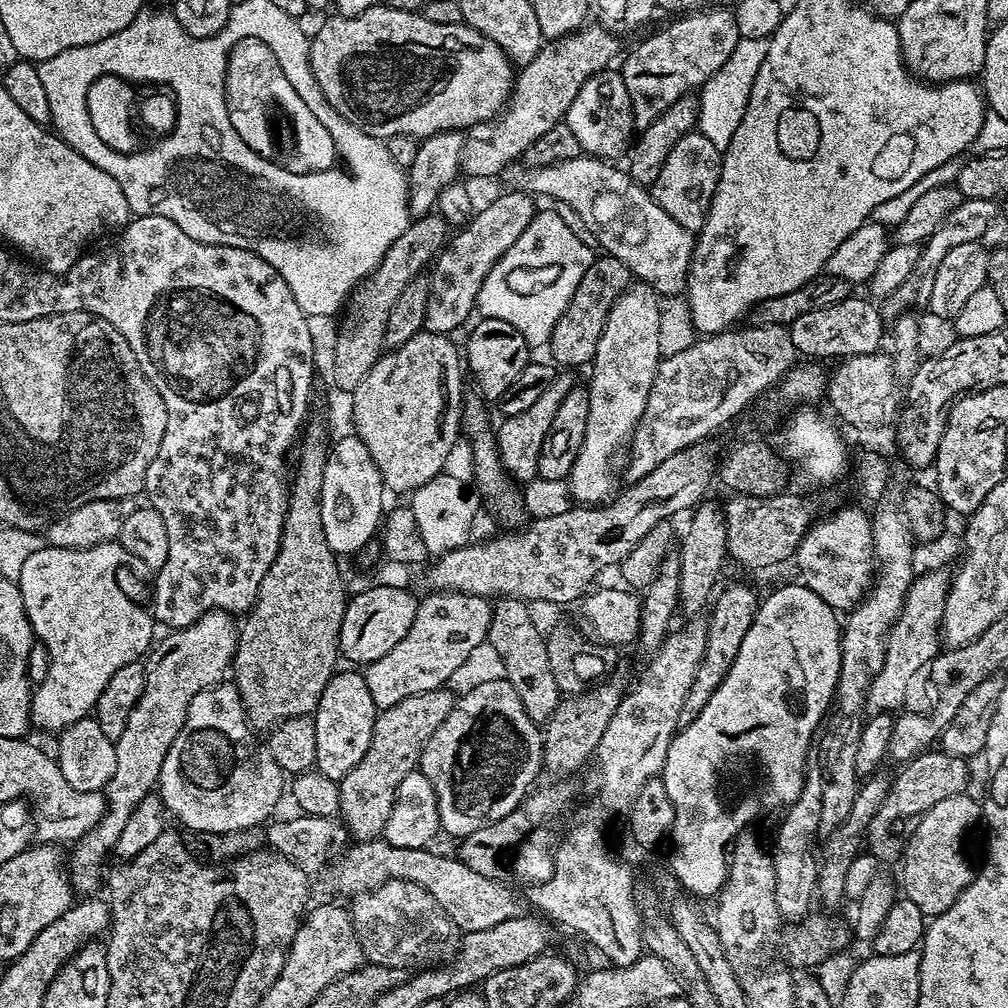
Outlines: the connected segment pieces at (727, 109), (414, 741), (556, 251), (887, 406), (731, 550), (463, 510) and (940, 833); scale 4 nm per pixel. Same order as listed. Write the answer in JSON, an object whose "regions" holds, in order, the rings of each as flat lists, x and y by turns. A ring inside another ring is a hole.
{"regions":[[[746,38,734,46,730,58,722,62,722,67,699,89,698,99,700,113,696,119,698,131,714,146,721,150,730,146,730,138,734,138,734,130,742,123,742,114,746,114,746,102,750,102,750,90,754,90,754,78,758,78,758,70,766,59,767,40,762,38]],[[447,687,435,688,410,698,402,698,398,706,385,708,377,715,374,734,370,738,370,750,366,750,366,754,362,754,362,762,358,762,358,766,354,766,354,770,350,770,350,774,338,782,338,816,344,819,353,841,378,840,383,837,386,818,390,818,402,778,419,769,422,750,430,734,434,734,434,730,446,722,450,710,456,706,457,697,451,696,448,691]],[[554,210,537,211,530,226,526,226,526,234,522,234,522,238,518,238,518,242,514,242,514,246,510,246,510,250,502,254,502,258,492,267,490,274,486,274,480,298,476,301,476,312,483,318,502,318,502,322,510,322,510,326,514,326,514,330,518,330,518,334,526,338,529,346,547,345,558,318,562,318,562,310,566,310,568,301,574,298,574,290,578,290,578,282,582,282,582,274,590,270,593,259,593,249,578,241,573,231,562,222,562,218,558,218],[538,264,564,266,560,274,568,278,568,286,552,286,550,290,544,290,544,294,527,297,516,296,506,290,504,280,512,268,538,266]],[[879,350,861,356,850,356,841,359,838,366,840,368,831,369,828,377,826,404,852,428,880,428,888,423,891,425,898,416,898,377,891,355]],[[739,494,731,497,729,504,723,505,726,542,728,543,727,555,744,568,772,568,783,560,791,561,796,554,796,548,802,542,802,538,808,533,814,521,817,519,816,504,807,500,804,496,742,496]],[[441,474,411,493,410,500,410,515,418,526,418,534,422,534,422,542,426,542,426,550,433,557,445,556,473,539,472,523,476,520,476,511,481,511,482,501,467,483]],[[959,792,930,806,904,845,904,855,899,865,899,887,903,899,914,902,914,906,918,906,926,918,941,916,950,910,950,906,958,902,962,890,966,890,972,881,974,864,972,868,972,860,964,849,964,839,976,823,981,823,982,808,981,805,976,805,974,797,968,795]]]}

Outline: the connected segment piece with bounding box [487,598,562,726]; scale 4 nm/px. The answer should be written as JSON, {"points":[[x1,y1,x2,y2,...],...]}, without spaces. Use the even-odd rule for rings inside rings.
{"points":[[500,598,492,604,492,617,487,643,492,644,500,664,504,667,503,679,514,686,518,698,522,698,522,706,526,714,538,726,547,725,554,710,561,702,562,693,558,690,558,682,554,682,554,673,550,670,550,658,546,658,548,645,545,633,536,629,532,621,532,612,523,600]]}

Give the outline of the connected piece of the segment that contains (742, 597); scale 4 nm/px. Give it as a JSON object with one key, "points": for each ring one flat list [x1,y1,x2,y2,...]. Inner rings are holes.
{"points":[[732,584,729,588,722,590,720,588,715,593,710,604,712,617,707,617,706,620,708,625,706,654,698,666,698,674,694,674,694,686,690,686,690,694,686,694,686,702,682,702,681,725,694,722,694,718,698,718,702,706,706,706,706,702,710,702,710,694,714,694,714,690,718,690,722,678,726,678,734,658,738,658,742,638,746,638,746,630,750,630,756,617,756,611,760,608,760,602,761,597,756,596,755,590,748,584]]}

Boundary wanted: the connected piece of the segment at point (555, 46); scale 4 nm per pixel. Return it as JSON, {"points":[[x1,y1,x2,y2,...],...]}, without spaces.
{"points":[[592,22,569,36,545,43,539,54,519,69,511,97,499,117,467,129,460,159,461,173,465,177,499,177,505,168,519,161,524,152,530,150,546,130,550,130,550,126,567,117,570,102,578,98,578,90,586,86,589,78,605,71,611,65,608,63,616,55,621,55,620,44,616,40,619,40,617,33]]}

